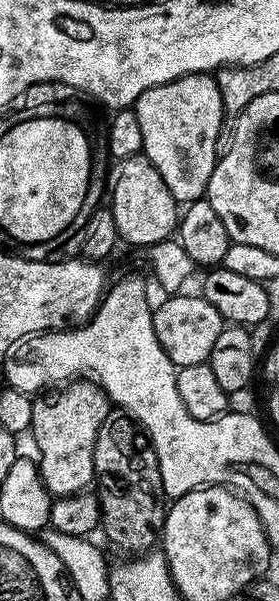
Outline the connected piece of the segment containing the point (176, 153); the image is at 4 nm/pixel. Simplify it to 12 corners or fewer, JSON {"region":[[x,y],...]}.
{"region":[[210,73],[133,107],[176,203],[204,197],[225,115]]}

